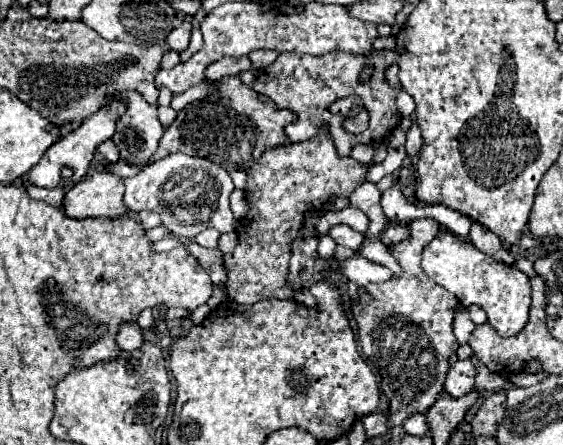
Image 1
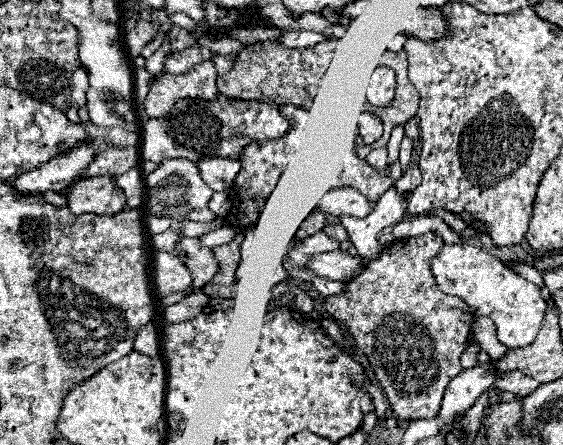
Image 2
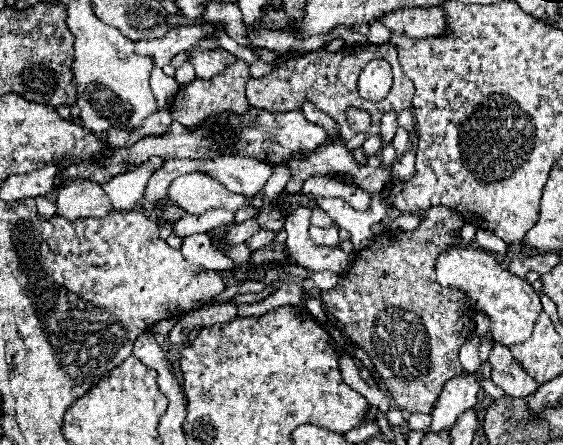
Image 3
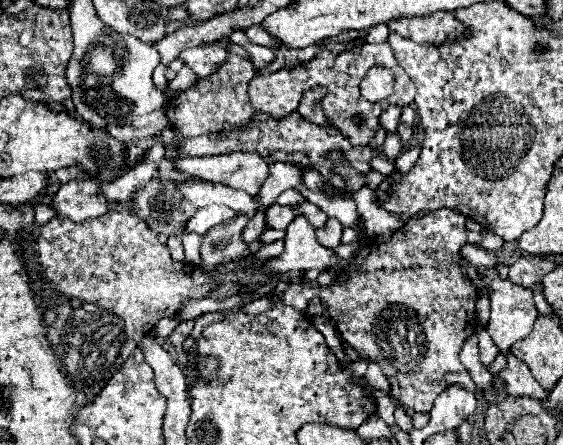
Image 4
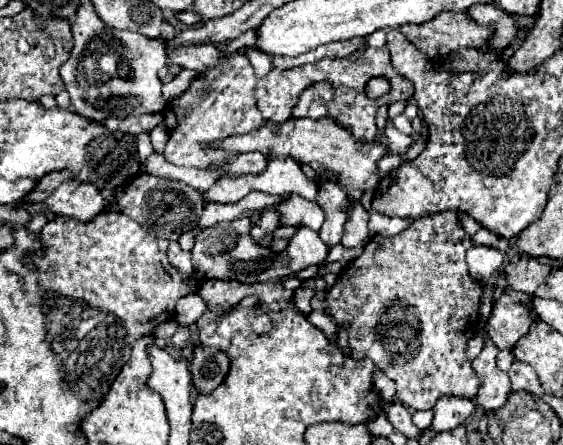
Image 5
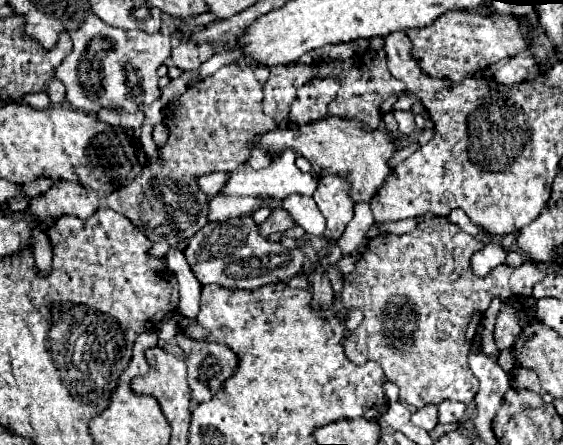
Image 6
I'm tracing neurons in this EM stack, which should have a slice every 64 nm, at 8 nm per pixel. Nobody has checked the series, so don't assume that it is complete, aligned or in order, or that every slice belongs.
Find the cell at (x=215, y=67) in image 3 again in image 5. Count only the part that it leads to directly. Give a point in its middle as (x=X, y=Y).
(x=201, y=58)

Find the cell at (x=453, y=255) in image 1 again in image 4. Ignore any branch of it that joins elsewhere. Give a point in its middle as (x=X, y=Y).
(x=514, y=312)

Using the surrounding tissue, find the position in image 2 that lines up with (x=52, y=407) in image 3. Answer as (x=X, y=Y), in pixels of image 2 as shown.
(x=53, y=403)

